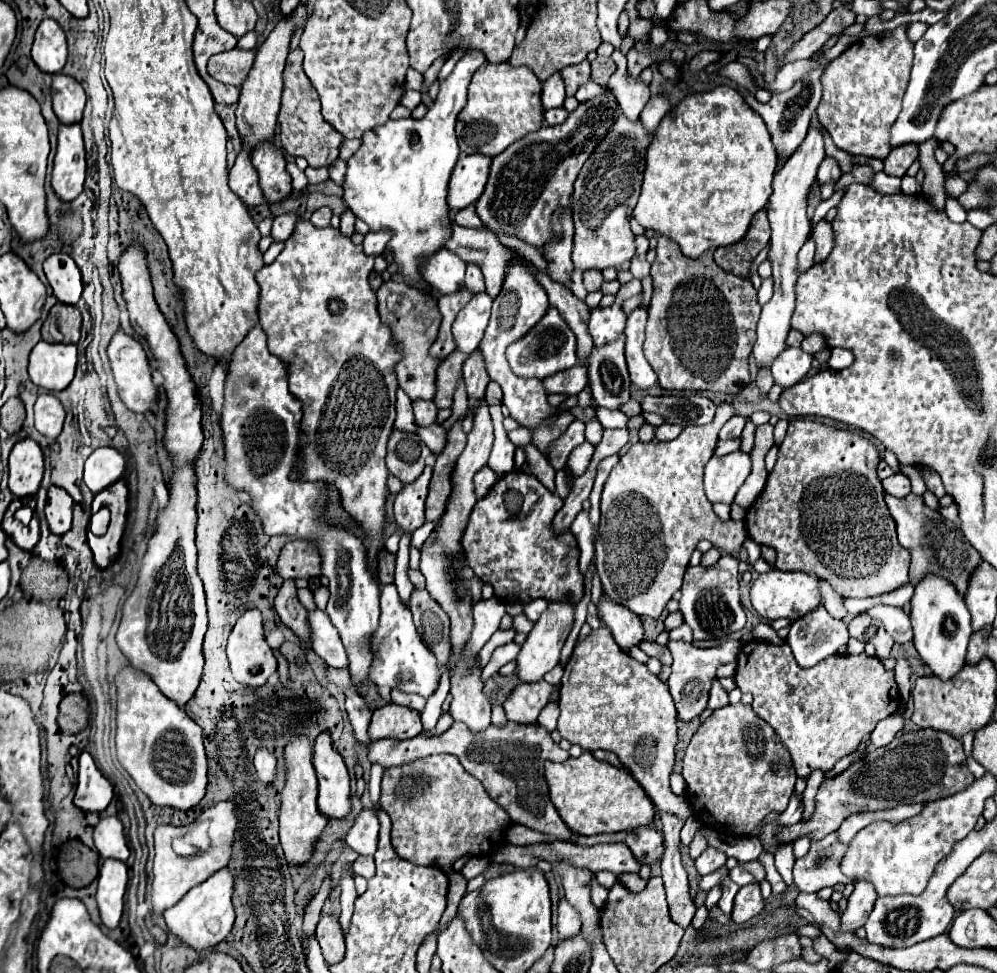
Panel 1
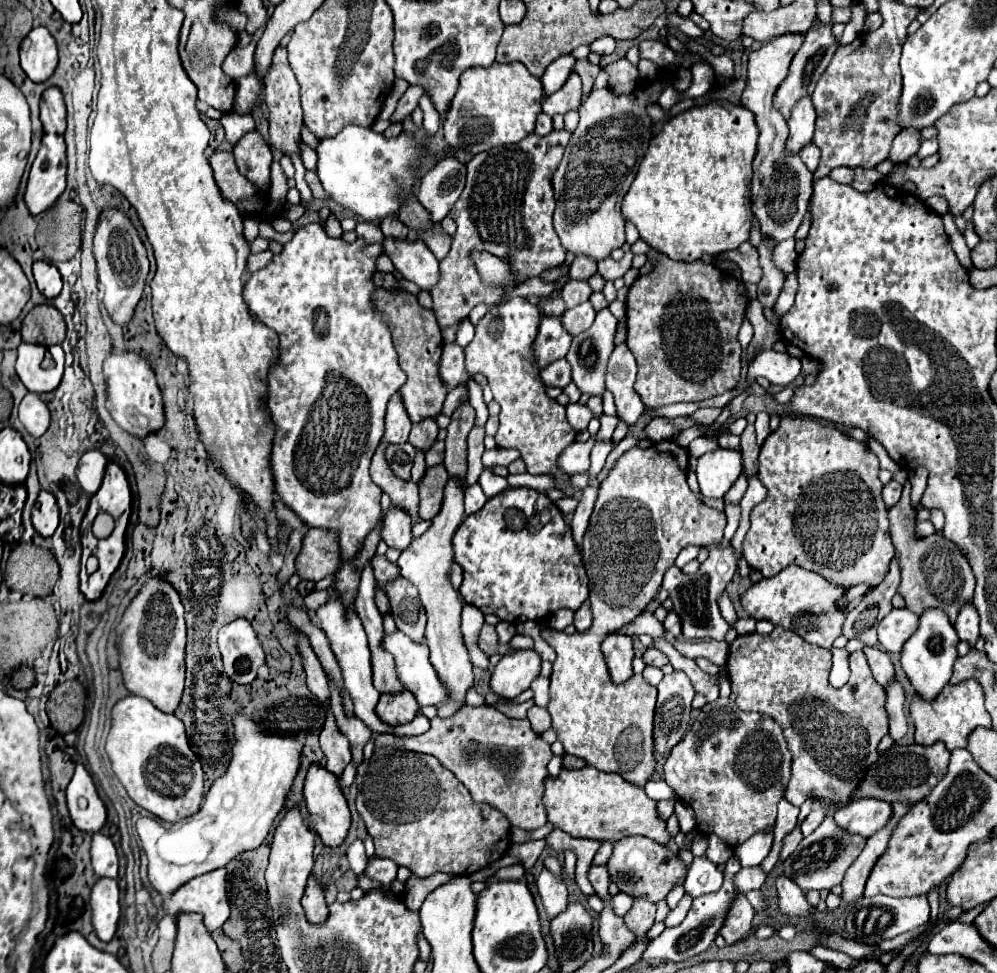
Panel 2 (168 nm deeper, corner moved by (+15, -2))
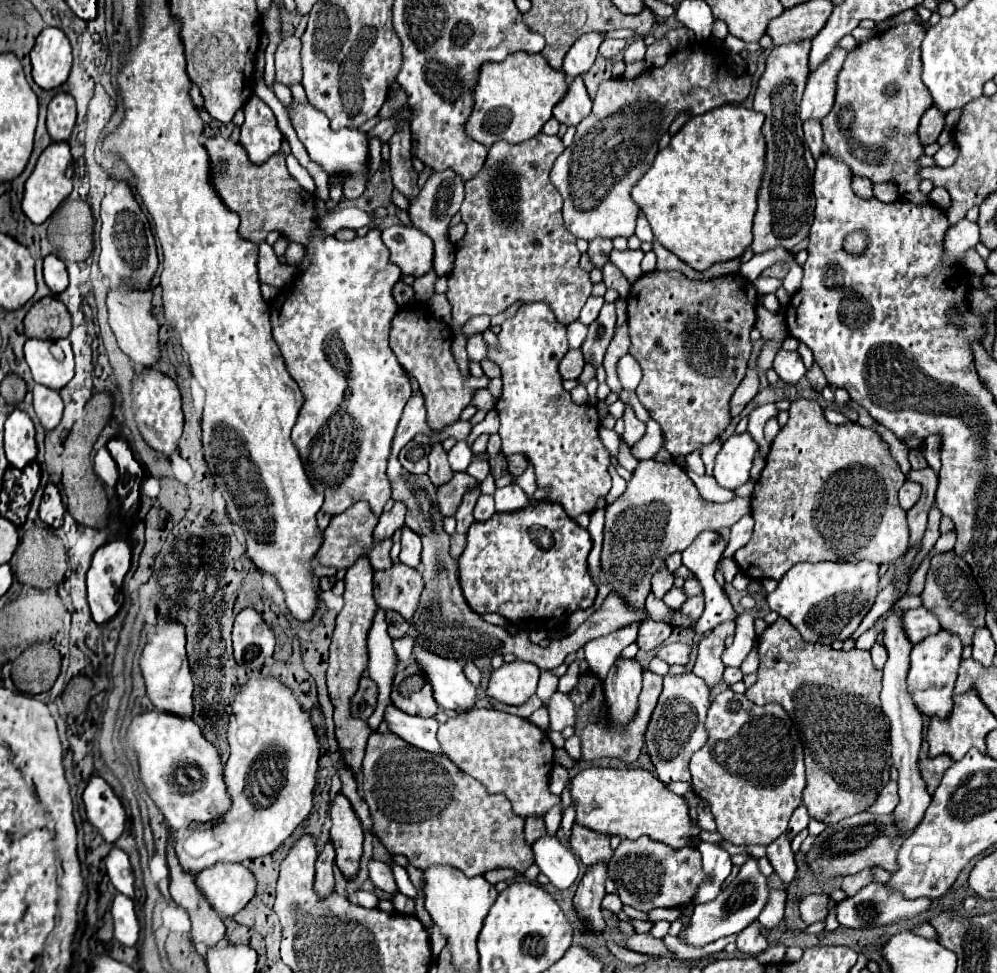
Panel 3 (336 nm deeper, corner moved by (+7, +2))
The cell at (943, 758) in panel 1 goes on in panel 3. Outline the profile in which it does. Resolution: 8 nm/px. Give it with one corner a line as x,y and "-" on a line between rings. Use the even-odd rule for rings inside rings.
950,755
926,757
926,759
920,759
920,761
918,761
922,779
926,781
926,787
928,787
928,793
930,793
930,795
936,791
936,787
940,785
940,779
942,779
942,775
944,775
944,771
946,771
950,765
952,765

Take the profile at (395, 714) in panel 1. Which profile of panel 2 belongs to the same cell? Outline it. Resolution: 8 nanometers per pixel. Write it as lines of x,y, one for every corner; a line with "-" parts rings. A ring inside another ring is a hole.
404,689
400,693
384,693
380,695
376,713
380,715
380,719
384,719
384,723
388,725
400,725
400,723
408,723
416,717
420,705
414,699
414,695

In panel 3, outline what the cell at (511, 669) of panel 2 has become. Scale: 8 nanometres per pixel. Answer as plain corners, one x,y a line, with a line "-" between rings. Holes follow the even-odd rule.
528,661
504,663
490,677
486,693
506,705
522,705
536,693
540,667

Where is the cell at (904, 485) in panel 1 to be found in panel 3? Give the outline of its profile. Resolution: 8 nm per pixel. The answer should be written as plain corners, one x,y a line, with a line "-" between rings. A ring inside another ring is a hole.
906,481
900,491
898,491
898,499
900,499
900,507
904,511
908,511
920,497
920,485
918,483
912,483
912,481

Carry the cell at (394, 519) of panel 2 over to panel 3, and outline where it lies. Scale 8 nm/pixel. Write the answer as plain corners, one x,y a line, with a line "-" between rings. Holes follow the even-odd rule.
402,527
402,551
400,551
400,561
408,567
418,567
420,565
420,537
410,529

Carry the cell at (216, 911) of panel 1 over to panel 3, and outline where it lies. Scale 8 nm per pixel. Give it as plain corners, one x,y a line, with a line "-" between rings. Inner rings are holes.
220,863
196,875
196,885
222,917
234,917
254,897
256,881
242,863

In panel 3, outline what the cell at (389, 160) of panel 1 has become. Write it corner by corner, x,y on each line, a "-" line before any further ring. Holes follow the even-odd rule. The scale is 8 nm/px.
296,103
292,105
292,109
288,111
292,125
298,133
298,139
304,143
308,155
312,161
316,161
318,165
322,165
322,169
328,175
350,175
350,177
364,177
370,179
370,155
368,155
368,133
360,131
360,129
342,129
342,131
332,131
330,129
330,121
326,115
322,115
320,111
316,111
310,103
302,105

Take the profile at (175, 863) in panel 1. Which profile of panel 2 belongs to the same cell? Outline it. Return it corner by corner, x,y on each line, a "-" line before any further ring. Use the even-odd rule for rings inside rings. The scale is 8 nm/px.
234,715
232,723
234,723
234,739
236,741
232,745
232,757
230,757
228,769
220,779
216,779
212,783
202,809
169,828
162,827
156,819
150,819
150,817
140,817
136,821
138,837
142,841
146,855
148,855
148,861
150,861
150,865
148,865
150,883
162,895
176,891
192,877
226,867
238,853
258,849
264,843
264,839
268,837
276,815
284,809
286,797
292,789
292,783
294,783
298,767
300,767
302,745
290,737
280,737
280,735
268,733
264,727
260,727
248,715

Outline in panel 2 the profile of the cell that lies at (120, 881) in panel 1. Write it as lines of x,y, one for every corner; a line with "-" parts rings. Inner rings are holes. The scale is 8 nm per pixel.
98,879
92,889
92,923
102,941
110,941
120,919
120,891
114,879

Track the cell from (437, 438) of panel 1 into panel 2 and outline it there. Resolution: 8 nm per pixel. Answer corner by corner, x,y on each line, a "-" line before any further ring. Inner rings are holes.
442,441
432,445
432,451
428,451
428,455
426,455
426,463
428,463
428,467
436,467
436,465
444,463
444,443

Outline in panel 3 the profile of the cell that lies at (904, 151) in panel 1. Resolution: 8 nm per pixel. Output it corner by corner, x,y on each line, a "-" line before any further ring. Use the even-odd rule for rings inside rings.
936,107
926,109
926,113
920,119
920,127
918,127
920,143
924,147
930,145
930,143
936,143
942,127
944,127
944,113
940,113

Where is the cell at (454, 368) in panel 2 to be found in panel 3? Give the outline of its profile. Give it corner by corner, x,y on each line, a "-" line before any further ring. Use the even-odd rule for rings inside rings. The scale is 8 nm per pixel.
472,335
466,343
466,351
468,351
468,359
480,363
486,357
486,343
482,341
482,335

